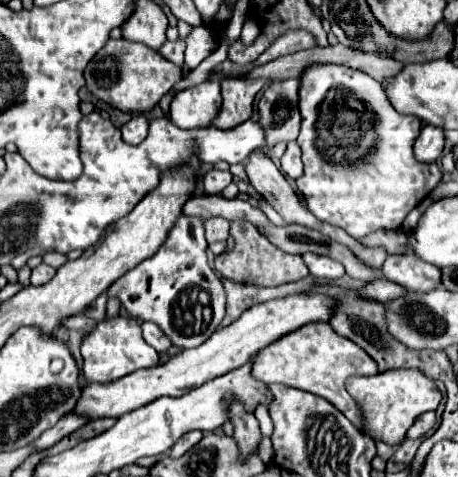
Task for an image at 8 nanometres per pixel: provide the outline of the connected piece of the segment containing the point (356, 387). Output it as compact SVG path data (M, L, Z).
M409 368L389 370L369 378L349 378L349 382L345 382L345 388L361 408L361 430L373 440L381 440L389 446L401 444L407 438L407 430L411 428L415 418L423 412L437 410L441 402L441 392L435 382L425 378L421 372Z

